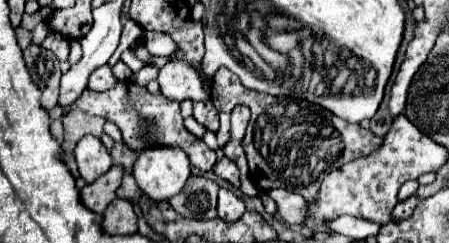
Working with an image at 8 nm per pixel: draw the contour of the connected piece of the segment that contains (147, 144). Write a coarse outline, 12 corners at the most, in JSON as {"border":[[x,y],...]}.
{"border":[[119,82],[75,106],[121,130],[133,152],[175,146],[201,172],[215,150],[177,122],[177,102]]}

